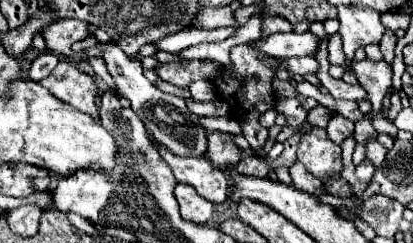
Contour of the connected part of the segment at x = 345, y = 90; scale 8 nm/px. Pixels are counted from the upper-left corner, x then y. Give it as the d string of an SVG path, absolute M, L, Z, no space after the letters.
M327 36L319 38L319 50L315 50L313 58L317 58L317 62L319 62L319 70L315 72L315 76L329 90L329 94L333 98L341 98L341 100L361 100L361 98L367 98L367 94L365 94L365 90L361 86L349 86L347 82L329 76L329 66L331 64L329 64L329 58L327 58Z

